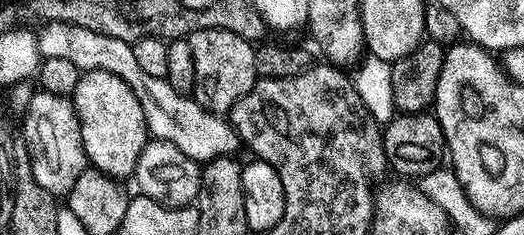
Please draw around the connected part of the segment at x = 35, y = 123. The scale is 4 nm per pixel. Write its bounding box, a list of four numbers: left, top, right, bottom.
[24,92,88,195]

